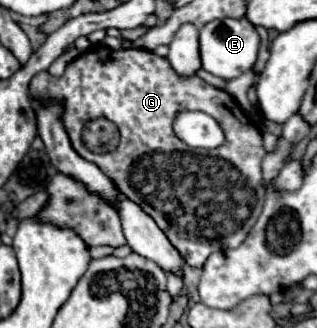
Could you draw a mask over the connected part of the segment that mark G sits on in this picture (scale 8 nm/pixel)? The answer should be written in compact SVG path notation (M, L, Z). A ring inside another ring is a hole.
M98 45L96 49L90 49L76 57L66 67L62 77L52 77L48 71L40 71L30 81L30 95L62 99L66 103L64 127L78 155L96 163L128 199L132 199L148 215L152 215L152 219L156 219L156 225L164 231L164 235L168 235L170 243L176 249L180 249L182 259L190 267L202 267L206 259L220 247L238 247L246 239L248 231L254 227L256 219L260 217L266 195L260 167L266 151L262 145L260 129L242 111L238 101L230 93L204 83L196 75L176 75L168 59L144 49L114 51L104 45ZM178 111L206 111L208 115L212 115L226 133L226 143L222 145L222 149L204 151L192 149L186 143L182 143L172 131L172 121ZM96 117L106 117L120 129L120 143L112 153L96 155L88 151L82 143L82 125Z

